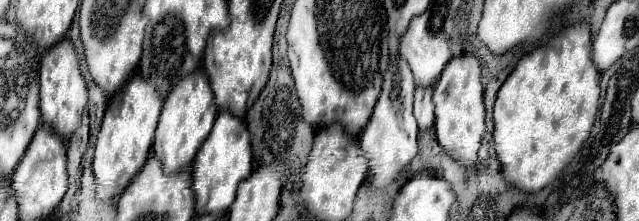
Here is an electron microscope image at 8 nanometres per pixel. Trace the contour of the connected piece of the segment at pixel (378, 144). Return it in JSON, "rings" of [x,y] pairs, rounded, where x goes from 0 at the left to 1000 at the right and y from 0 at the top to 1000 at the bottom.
{"rings":[[[610,181],[610,281],[598,344],[598,416],[585,480],[585,507],[579,525],[579,552],[563,606],[563,670],[573,688],[579,787],[582,787],[582,851],[601,851],[617,824],[617,805],[626,787],[632,751],[645,733],[645,715],[654,688],[651,606],[654,570],[645,525],[645,434],[648,434],[651,380],[645,353],[645,326],[638,308],[638,281],[632,281],[623,244],[623,181]]]}

